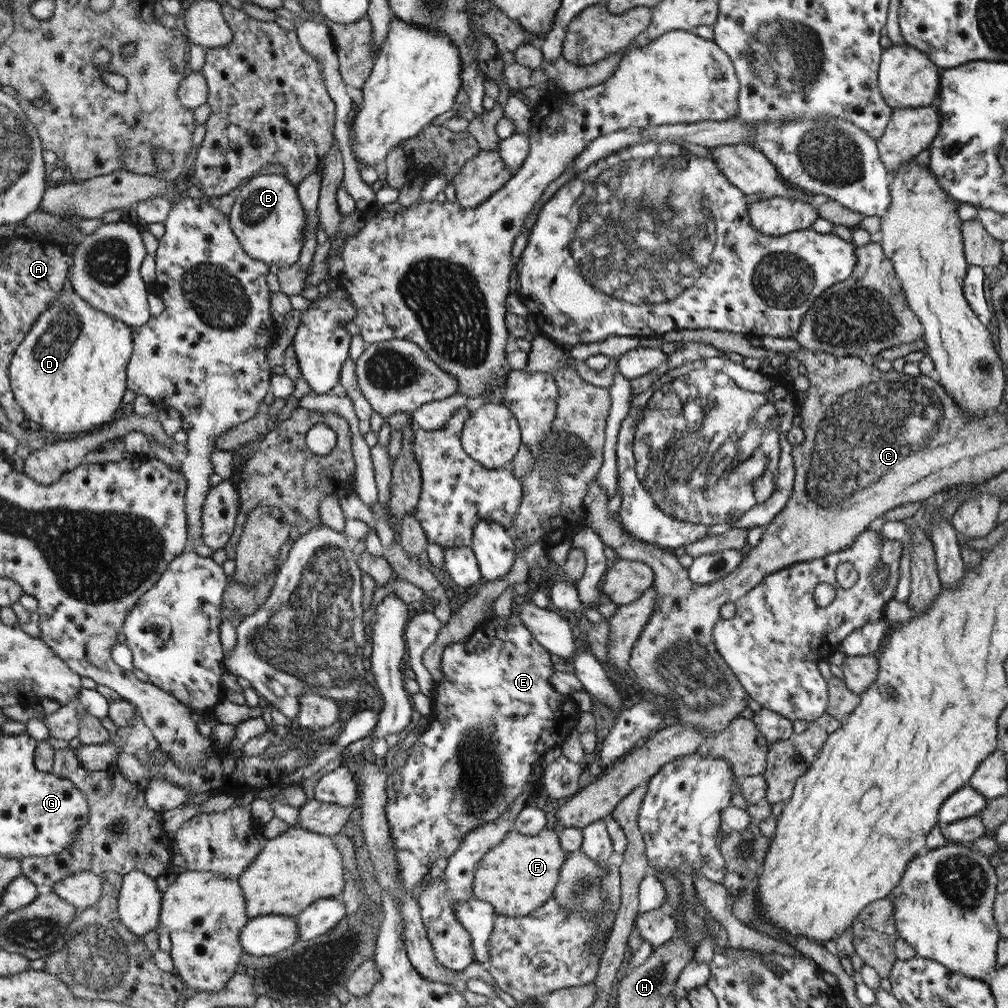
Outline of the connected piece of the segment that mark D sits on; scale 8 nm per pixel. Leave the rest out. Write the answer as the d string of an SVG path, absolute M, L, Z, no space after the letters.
M65 284L57 300L38 317L9 367L9 379L16 403L23 409L26 423L58 439L75 437L76 432L90 432L110 422L126 392L126 366L133 357L133 332L130 326L94 308Z

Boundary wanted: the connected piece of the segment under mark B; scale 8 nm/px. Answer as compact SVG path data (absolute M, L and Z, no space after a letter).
M278 174L253 177L240 188L232 204L229 222L250 257L264 261L270 270L278 270L300 260L308 222L297 187L288 178Z

